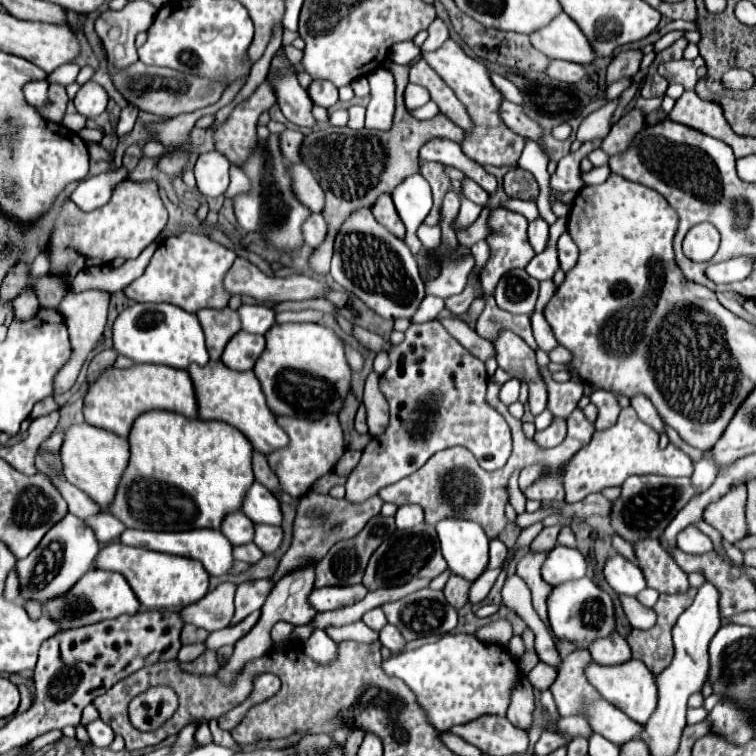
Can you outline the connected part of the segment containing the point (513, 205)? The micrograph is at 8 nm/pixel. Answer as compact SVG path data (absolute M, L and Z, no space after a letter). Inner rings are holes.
M512 199L506 203L503 203L501 207L524 215L529 222L535 220L539 216L537 205L533 201Z

